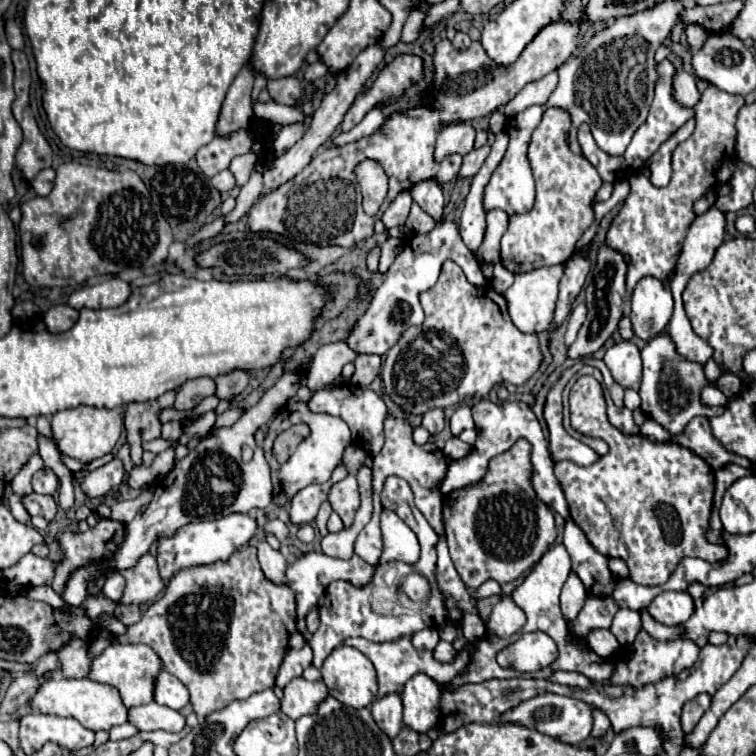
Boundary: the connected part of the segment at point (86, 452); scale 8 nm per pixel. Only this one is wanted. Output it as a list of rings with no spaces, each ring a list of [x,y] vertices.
[[[78,406],[78,408],[56,412],[52,416],[52,432],[54,432],[54,440],[60,452],[64,452],[70,458],[82,460],[82,462],[92,462],[96,458],[102,458],[116,446],[124,430],[122,422],[124,418],[118,408],[106,410],[106,408],[94,408],[94,406]]]

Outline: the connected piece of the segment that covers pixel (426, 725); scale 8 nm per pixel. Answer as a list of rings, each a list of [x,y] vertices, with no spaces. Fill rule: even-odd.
[[[414,676],[408,680],[402,692],[404,724],[414,732],[428,732],[434,728],[440,714],[440,694],[440,686],[432,684],[428,676]]]

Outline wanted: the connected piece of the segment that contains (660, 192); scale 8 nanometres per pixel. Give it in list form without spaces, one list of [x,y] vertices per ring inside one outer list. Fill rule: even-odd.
[[[708,86],[702,92],[702,100],[694,106],[696,130],[694,134],[676,146],[672,154],[672,180],[666,188],[656,188],[644,180],[644,174],[634,174],[630,178],[630,194],[618,218],[612,222],[606,244],[620,252],[628,262],[626,274],[626,300],[630,300],[636,282],[644,276],[654,276],[662,282],[670,280],[682,242],[686,238],[688,226],[696,218],[692,204],[708,192],[708,188],[718,188],[732,176],[736,160],[736,114],[744,106],[744,96],[728,94],[716,86]]]

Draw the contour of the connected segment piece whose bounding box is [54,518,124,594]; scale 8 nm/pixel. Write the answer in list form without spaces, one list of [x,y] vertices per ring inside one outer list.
[[[106,518],[98,520],[98,524],[88,532],[70,532],[70,530],[62,532],[58,536],[62,562],[56,568],[54,590],[62,594],[64,584],[74,570],[92,560],[110,558],[122,540],[124,540],[124,524]]]

